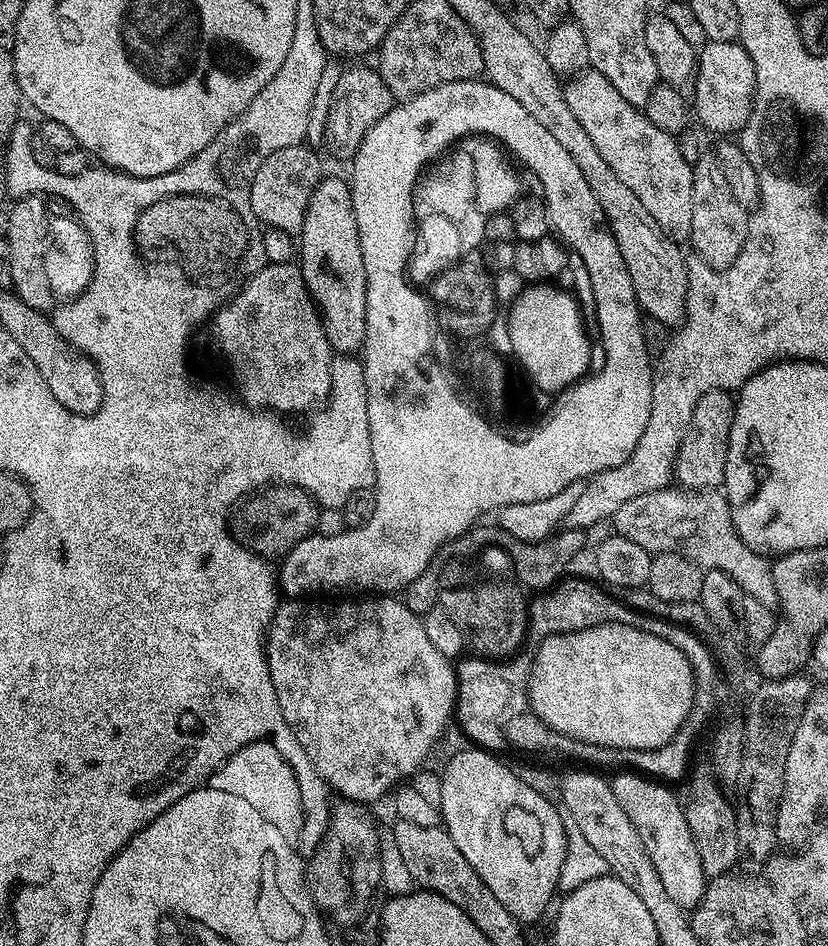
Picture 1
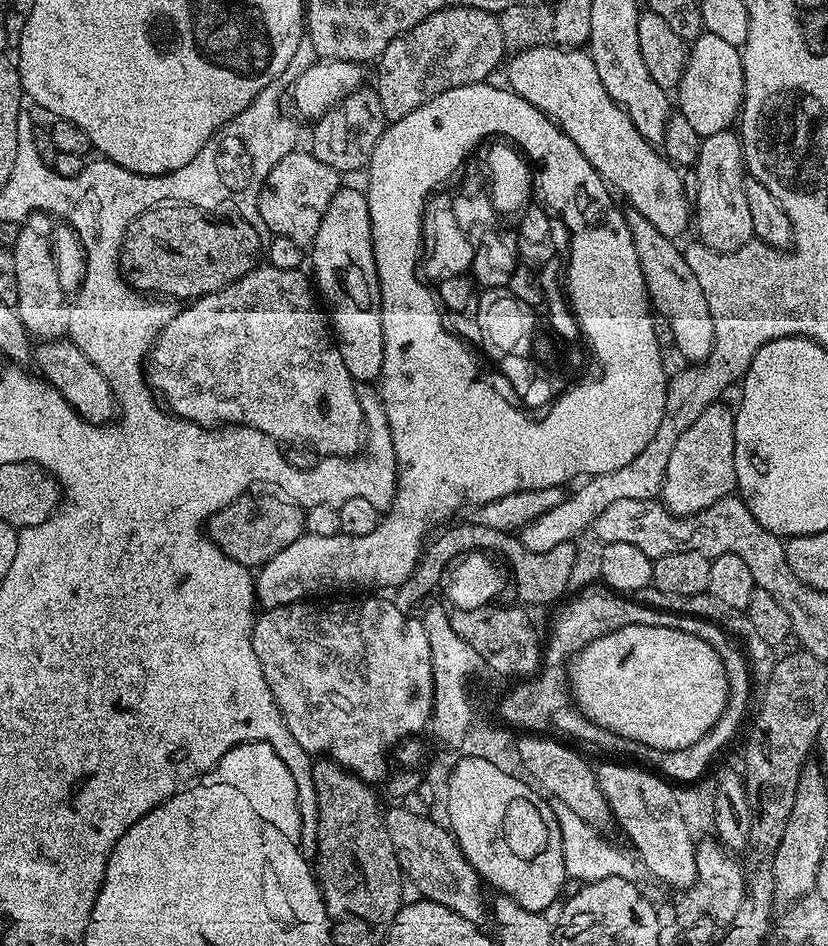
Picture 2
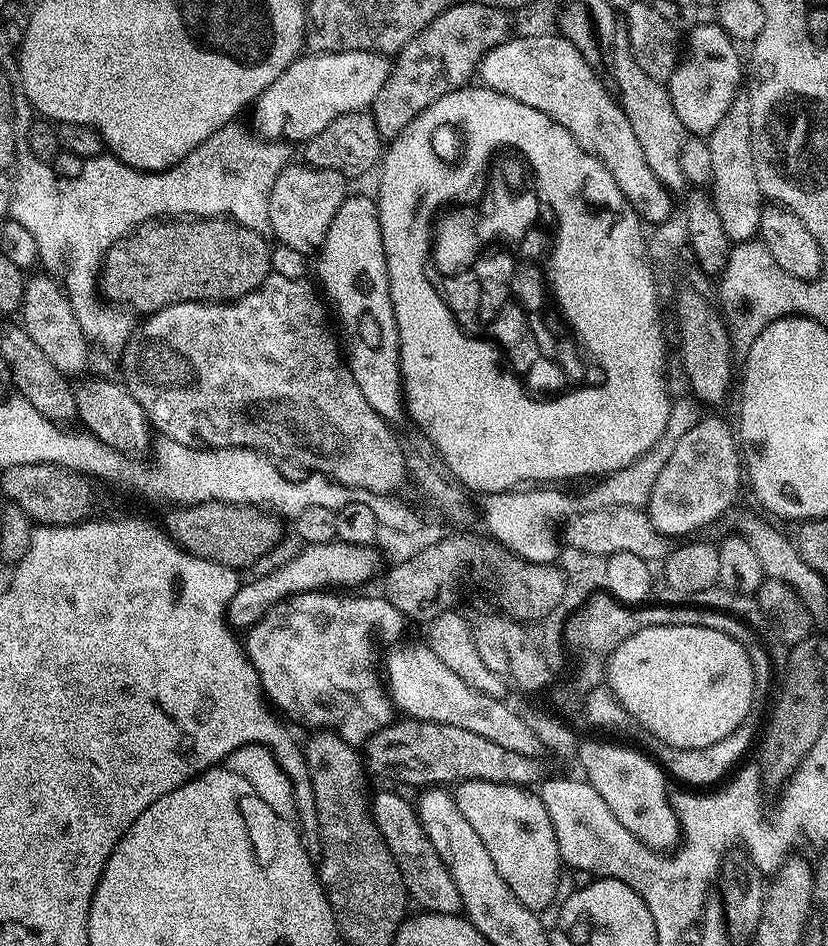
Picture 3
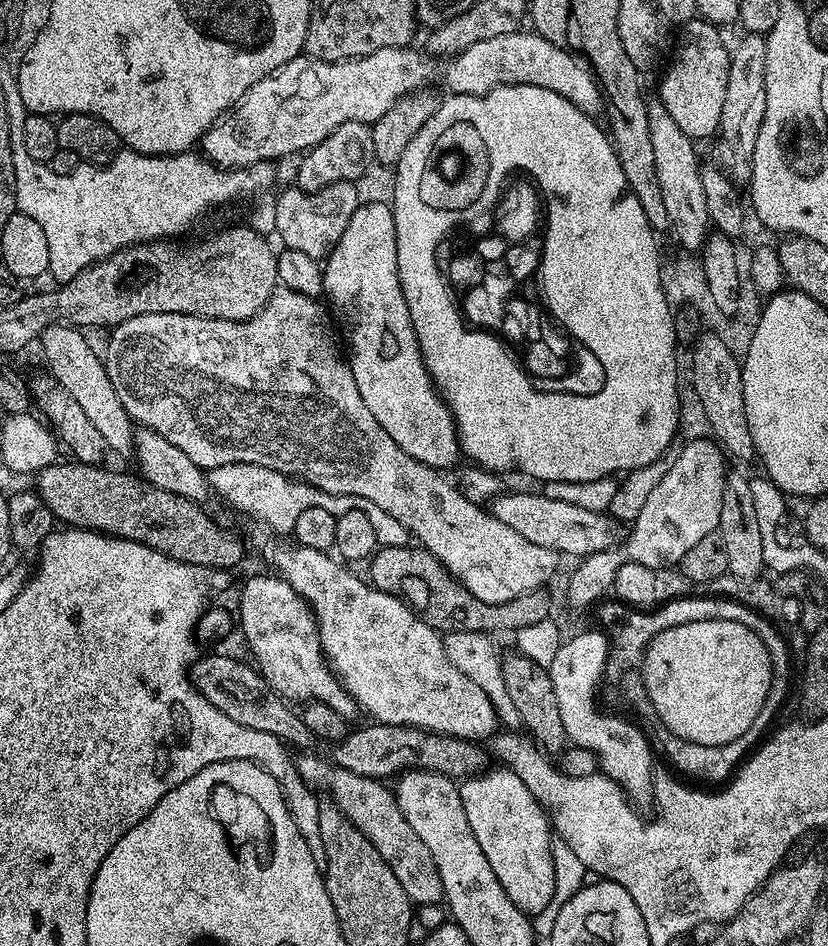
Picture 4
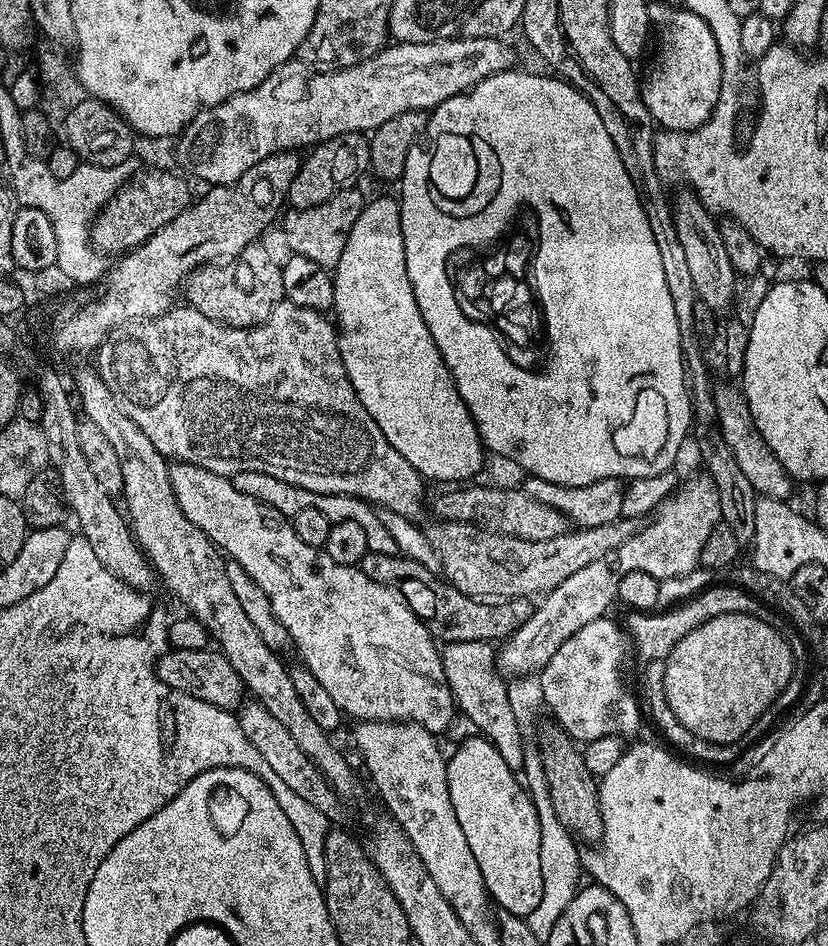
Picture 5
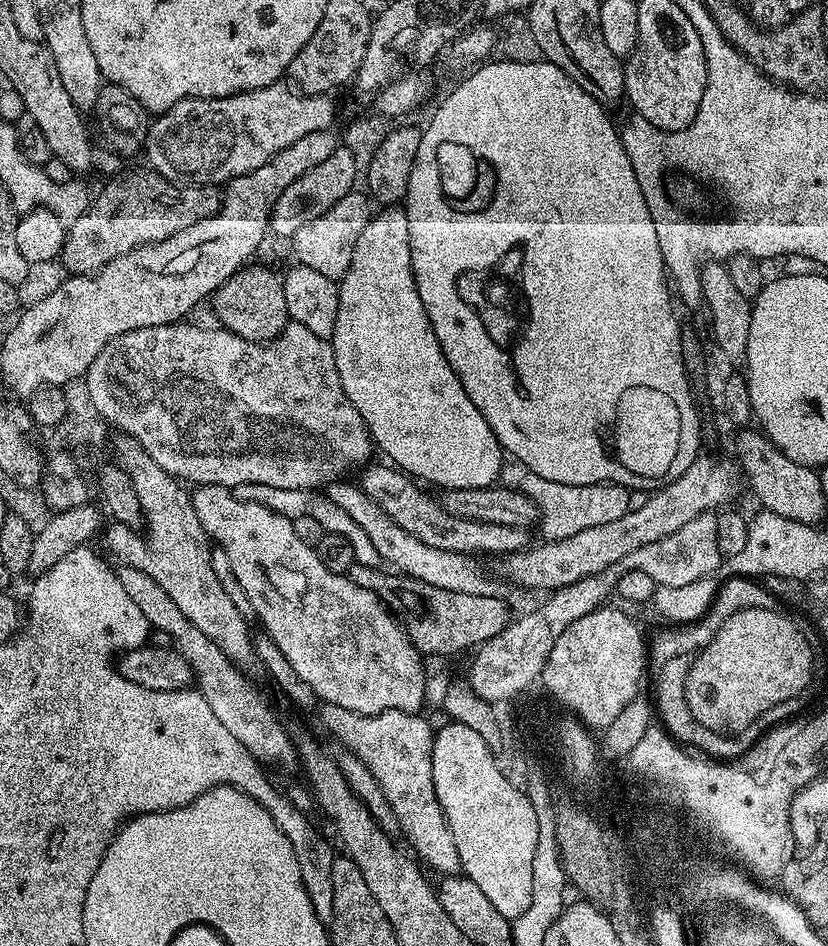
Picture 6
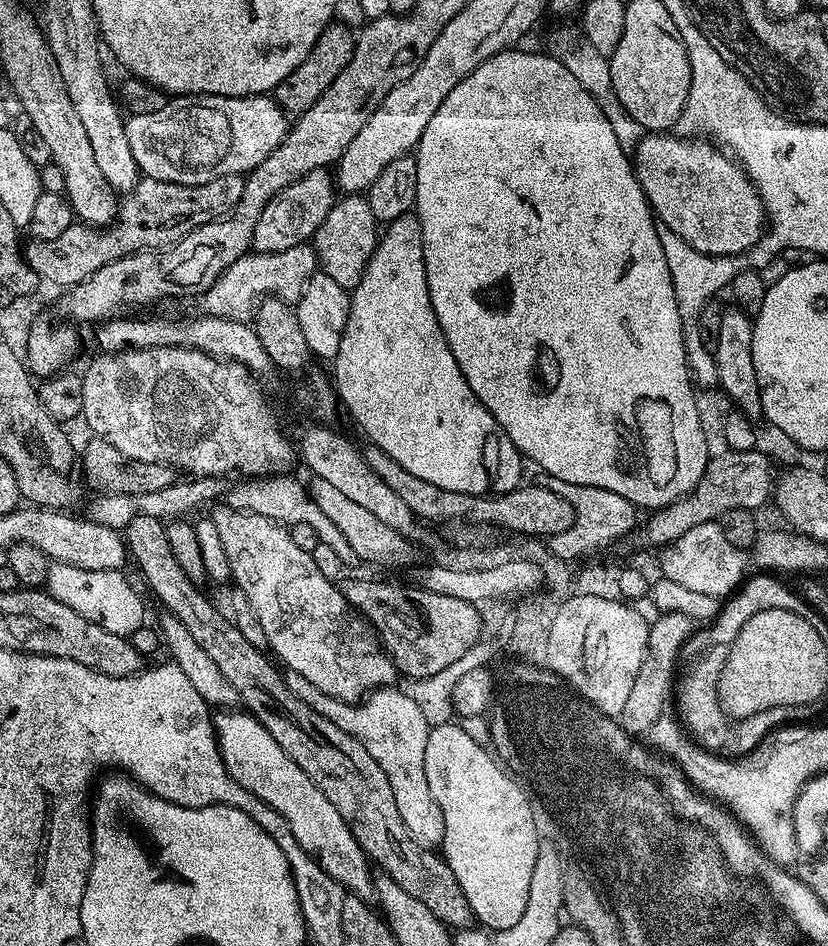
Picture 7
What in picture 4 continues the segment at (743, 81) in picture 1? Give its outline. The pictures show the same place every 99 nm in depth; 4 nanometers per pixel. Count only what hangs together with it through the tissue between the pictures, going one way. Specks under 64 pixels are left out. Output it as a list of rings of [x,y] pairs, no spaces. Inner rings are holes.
[[[693,18],[683,25],[680,36],[680,45],[671,53],[667,61],[668,69],[664,72],[664,77],[660,80],[660,92],[658,99],[662,106],[674,118],[675,124],[681,128],[682,134],[686,134],[692,141],[701,142],[707,136],[715,137],[720,131],[720,119],[722,118],[722,102],[726,102],[726,78],[728,77],[728,53],[729,45],[724,45],[724,40],[720,37],[720,32],[714,25],[708,24],[707,19]]]

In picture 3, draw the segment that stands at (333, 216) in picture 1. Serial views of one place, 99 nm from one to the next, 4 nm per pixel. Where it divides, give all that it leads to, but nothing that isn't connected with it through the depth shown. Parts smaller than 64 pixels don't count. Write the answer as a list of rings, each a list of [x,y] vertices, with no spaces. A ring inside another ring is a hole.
[[[349,194],[342,206],[338,206],[338,214],[334,214],[330,230],[326,230],[318,259],[314,272],[324,283],[323,295],[327,303],[336,307],[348,368],[354,374],[354,382],[358,382],[358,390],[362,390],[366,402],[374,406],[382,419],[389,422],[405,419],[404,384],[400,380],[400,339],[394,306],[390,302],[382,226],[378,222],[376,201],[371,195]]]

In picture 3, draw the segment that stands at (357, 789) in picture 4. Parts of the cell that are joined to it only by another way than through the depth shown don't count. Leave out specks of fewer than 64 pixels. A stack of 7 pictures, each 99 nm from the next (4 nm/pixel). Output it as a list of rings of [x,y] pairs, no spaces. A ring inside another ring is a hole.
[[[380,792],[370,800],[372,817],[402,874],[402,882],[406,886],[409,897],[421,905],[421,909],[429,912],[457,915],[461,911],[458,886],[454,886],[454,878],[450,878],[450,870],[438,858],[438,850],[428,840],[422,830],[422,822],[416,817],[416,810],[411,799],[403,800],[396,792]]]

